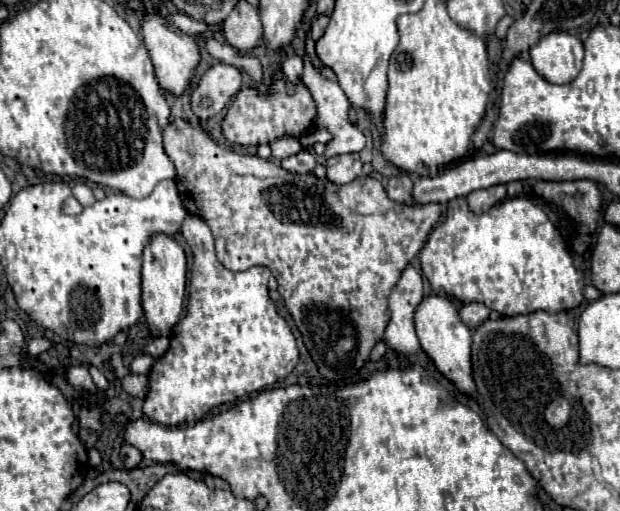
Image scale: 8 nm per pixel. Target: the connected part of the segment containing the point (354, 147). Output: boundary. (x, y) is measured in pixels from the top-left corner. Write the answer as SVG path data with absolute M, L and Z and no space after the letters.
M304 54L304 74L302 74L302 82L306 84L306 88L310 90L310 94L314 96L316 104L318 104L318 116L316 116L316 126L318 128L326 128L330 134L332 134L332 142L326 144L326 152L324 156L326 158L332 158L332 156L340 156L340 154L350 154L350 152L360 152L364 148L364 134L348 122L348 110L350 110L350 102L348 98L344 96L344 92L340 90L338 82L326 78L320 68L316 68L310 60L308 54Z

